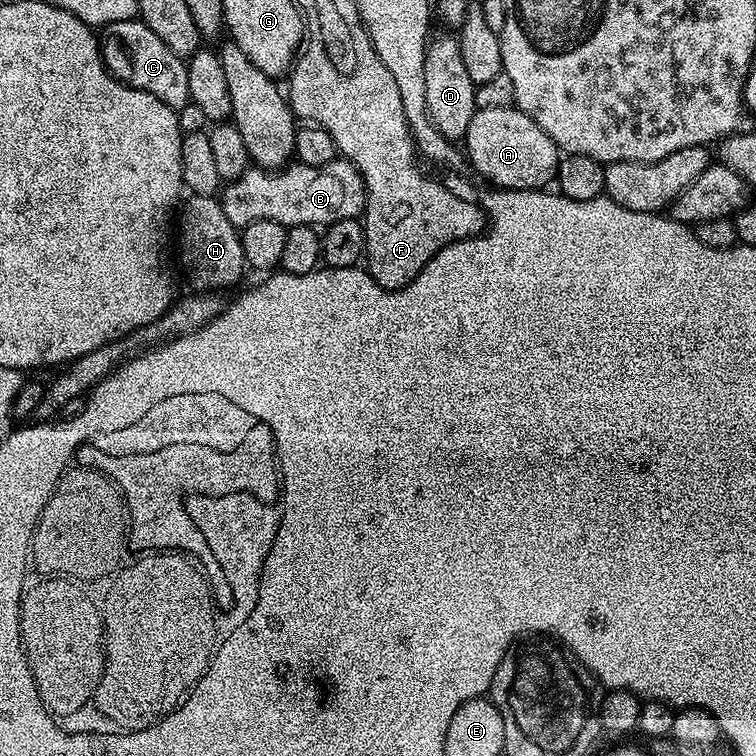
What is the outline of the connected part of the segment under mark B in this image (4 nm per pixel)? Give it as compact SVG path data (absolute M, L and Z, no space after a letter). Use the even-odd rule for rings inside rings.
M337 158L326 166L306 166L299 162L289 163L279 170L269 170L249 166L240 179L233 180L222 192L222 203L226 217L239 230L250 222L259 220L273 220L288 228L310 224L313 226L327 226L339 220L354 220L363 213L366 193L362 174L346 159Z

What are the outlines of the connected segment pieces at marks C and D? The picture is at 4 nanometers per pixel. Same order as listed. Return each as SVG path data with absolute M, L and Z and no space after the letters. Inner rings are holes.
M133 18L107 25L103 32L105 41L107 41L106 39L121 40L124 43L124 52L128 55L124 68L128 74L123 76L123 83L129 84L131 88L146 90L146 94L154 94L154 98L158 98L158 102L166 102L166 106L177 110L190 103L190 78L185 57L174 54L174 50L170 50L170 46L166 46L166 42L162 42L162 38L158 38L158 34L154 34L154 30L150 30L150 26L146 26L139 18Z
M433 35L428 42L426 62L426 110L438 126L438 130L447 140L463 141L466 130L470 126L470 118L476 113L476 84L466 71L466 62L462 62L462 50L459 39L452 36Z

